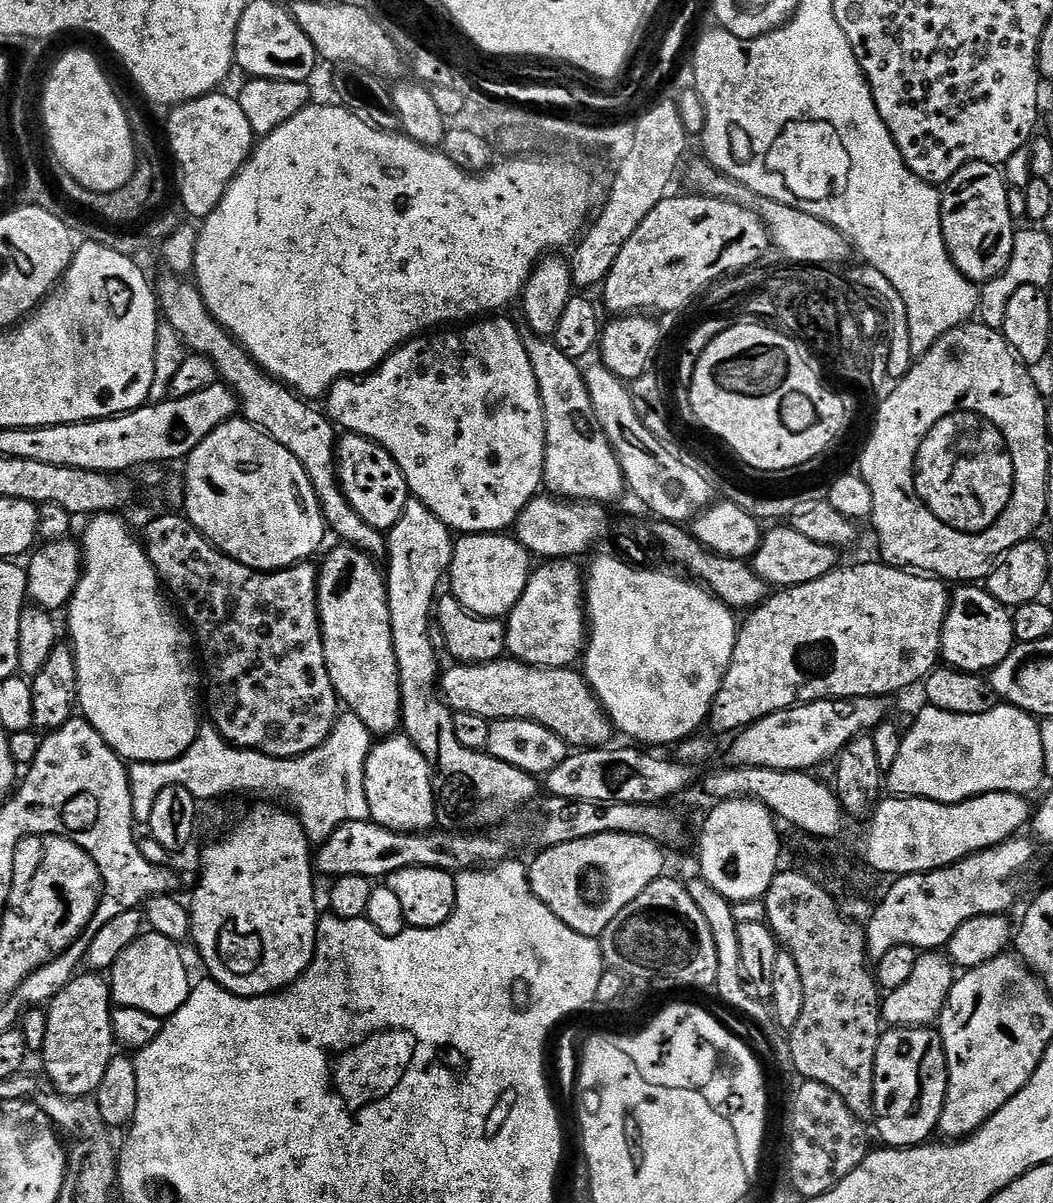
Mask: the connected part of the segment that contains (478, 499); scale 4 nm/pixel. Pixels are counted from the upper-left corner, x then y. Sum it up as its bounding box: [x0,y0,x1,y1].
[326,318,544,534]

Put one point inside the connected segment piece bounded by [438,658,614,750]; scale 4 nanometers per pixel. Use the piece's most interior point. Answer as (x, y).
(557, 698)

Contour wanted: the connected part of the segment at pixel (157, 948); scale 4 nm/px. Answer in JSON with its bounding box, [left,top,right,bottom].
[108,930,192,1019]

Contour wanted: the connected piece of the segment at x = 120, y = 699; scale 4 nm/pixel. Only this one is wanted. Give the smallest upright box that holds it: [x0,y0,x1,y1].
[66,514,202,764]

